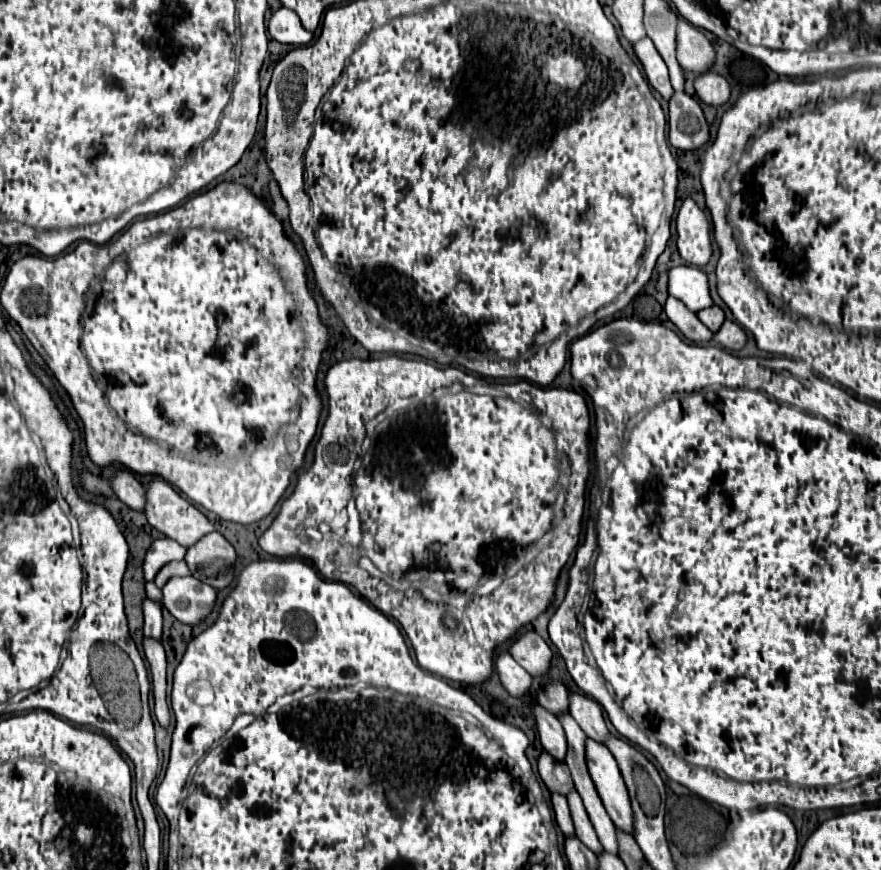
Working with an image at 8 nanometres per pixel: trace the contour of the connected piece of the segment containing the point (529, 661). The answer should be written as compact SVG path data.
M530 630L512 642L508 652L532 676L544 674L552 658L552 650L548 648L548 644L536 632Z

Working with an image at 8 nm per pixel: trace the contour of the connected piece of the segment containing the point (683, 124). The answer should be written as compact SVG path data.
M674 92L670 98L670 144L678 150L696 150L708 142L710 130L700 104L686 92Z

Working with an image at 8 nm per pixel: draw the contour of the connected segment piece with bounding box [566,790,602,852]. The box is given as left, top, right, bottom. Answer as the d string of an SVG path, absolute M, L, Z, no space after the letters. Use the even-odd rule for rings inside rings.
M570 790L568 792L568 806L570 806L570 814L572 814L572 822L574 822L574 830L576 830L576 836L592 850L592 852L602 852L602 844L598 842L598 836L586 816L586 810L582 806L582 800L578 796L576 790Z

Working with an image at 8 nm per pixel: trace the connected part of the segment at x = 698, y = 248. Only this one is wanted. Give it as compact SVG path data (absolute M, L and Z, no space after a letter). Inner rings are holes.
M684 198L676 216L678 252L686 264L704 266L712 256L710 226L704 212L692 198Z

